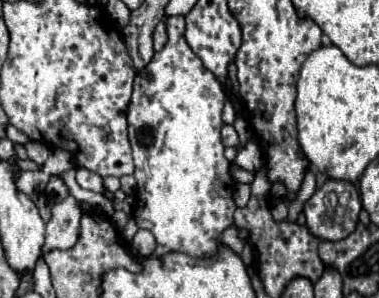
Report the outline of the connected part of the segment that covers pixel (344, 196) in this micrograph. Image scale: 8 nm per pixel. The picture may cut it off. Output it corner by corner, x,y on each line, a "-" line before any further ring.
327,180
303,206
309,232
319,240
329,240
329,242
339,242
341,238
347,238
357,228
359,212
361,212
359,192
351,182
343,180

